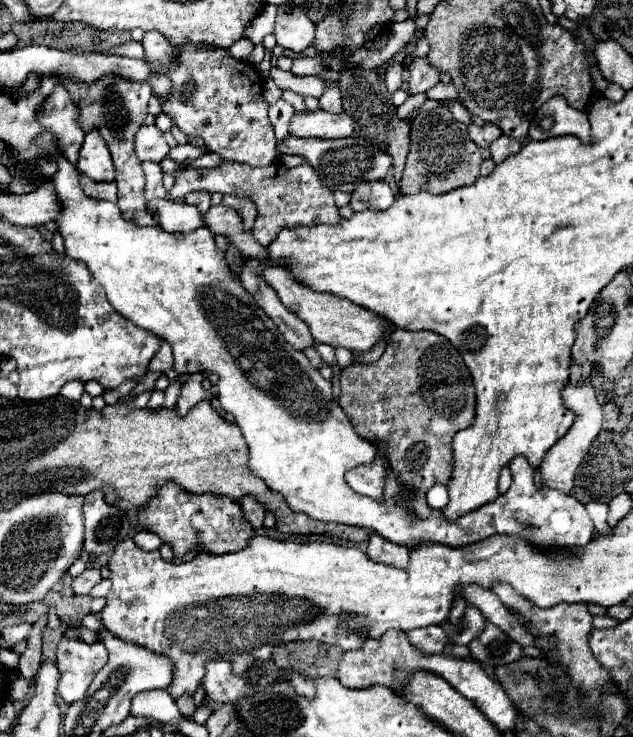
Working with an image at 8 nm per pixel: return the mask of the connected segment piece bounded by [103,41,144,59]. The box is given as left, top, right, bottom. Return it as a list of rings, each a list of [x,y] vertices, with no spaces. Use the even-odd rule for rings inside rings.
[[[130,41],[122,46],[112,48],[108,51],[103,51],[103,53],[117,54],[120,56],[126,56],[137,59],[144,58],[144,49],[141,43],[135,41]]]

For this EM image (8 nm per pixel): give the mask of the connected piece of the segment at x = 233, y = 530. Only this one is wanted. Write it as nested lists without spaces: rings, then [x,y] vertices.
[[[164,484],[160,492],[152,500],[148,500],[146,506],[138,508],[138,524],[154,532],[162,538],[164,544],[168,544],[176,556],[182,556],[194,548],[200,548],[200,552],[212,552],[212,554],[226,554],[236,552],[240,548],[246,548],[250,540],[254,538],[252,524],[244,518],[244,512],[238,502],[234,502],[228,496],[216,496],[216,494],[192,494],[178,488],[178,484]]]

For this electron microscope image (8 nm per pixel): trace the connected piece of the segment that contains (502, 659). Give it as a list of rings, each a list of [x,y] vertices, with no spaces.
[[[488,624],[484,632],[468,644],[474,660],[486,666],[504,666],[524,656],[522,646],[510,640],[498,626]]]

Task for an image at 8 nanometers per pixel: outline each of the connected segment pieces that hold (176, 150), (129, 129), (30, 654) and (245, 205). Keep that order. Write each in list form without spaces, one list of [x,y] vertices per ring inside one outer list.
[[[188,142],[188,144],[184,144],[184,146],[174,146],[174,148],[170,148],[168,156],[170,156],[172,160],[180,162],[180,164],[190,164],[190,162],[194,162],[196,158],[202,158],[206,152],[208,152],[206,146],[204,146],[204,148],[198,148],[198,146],[192,146],[192,144]]]
[[[106,74],[98,78],[92,84],[84,84],[78,80],[64,80],[64,88],[70,92],[72,100],[76,102],[78,108],[78,120],[80,126],[90,132],[98,130],[100,136],[106,140],[108,150],[114,160],[116,168],[116,186],[118,186],[118,208],[126,220],[132,220],[136,224],[144,226],[158,226],[158,216],[146,208],[146,198],[144,198],[144,172],[142,164],[134,152],[134,136],[138,128],[142,126],[142,120],[148,114],[148,100],[152,96],[152,88],[148,84],[132,82],[116,74]]]
[[[40,616],[32,626],[32,634],[28,636],[28,648],[26,652],[20,656],[20,664],[18,670],[26,680],[32,680],[36,674],[36,668],[40,668],[40,660],[42,660],[42,630],[48,624],[48,616]]]
[[[224,194],[222,204],[234,208],[236,212],[240,212],[240,216],[244,218],[244,224],[248,224],[248,228],[254,226],[256,206],[254,206],[254,202],[250,198],[240,198],[240,196],[232,196],[232,194]]]

